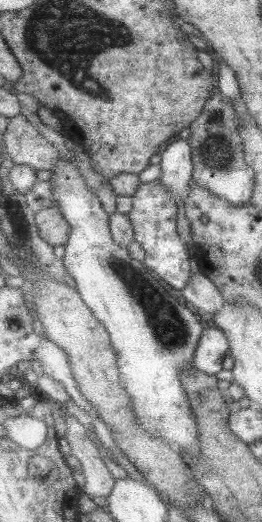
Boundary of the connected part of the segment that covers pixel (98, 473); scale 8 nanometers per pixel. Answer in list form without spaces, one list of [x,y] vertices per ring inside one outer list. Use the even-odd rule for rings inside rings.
[[[64,406],[61,409],[67,430],[64,437],[71,448],[71,453],[78,457],[83,465],[82,473],[86,481],[84,492],[89,498],[101,497],[108,500],[117,480],[104,458],[100,456],[98,446],[88,436],[86,427],[72,413],[68,413]]]

